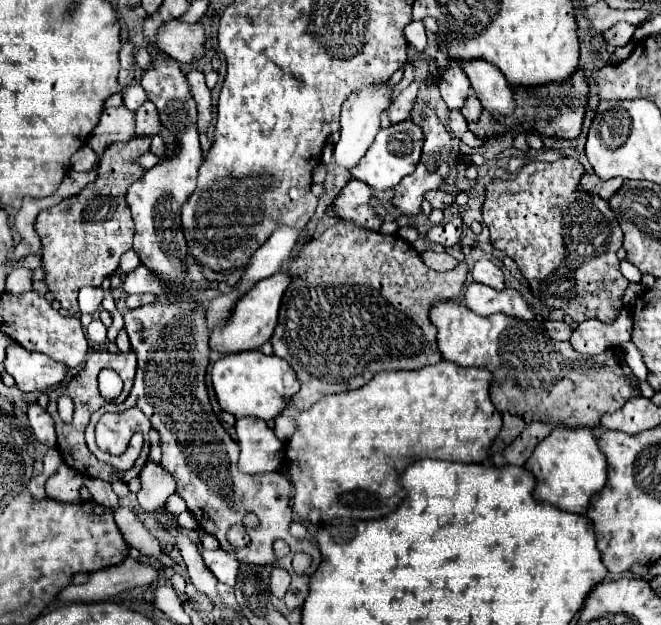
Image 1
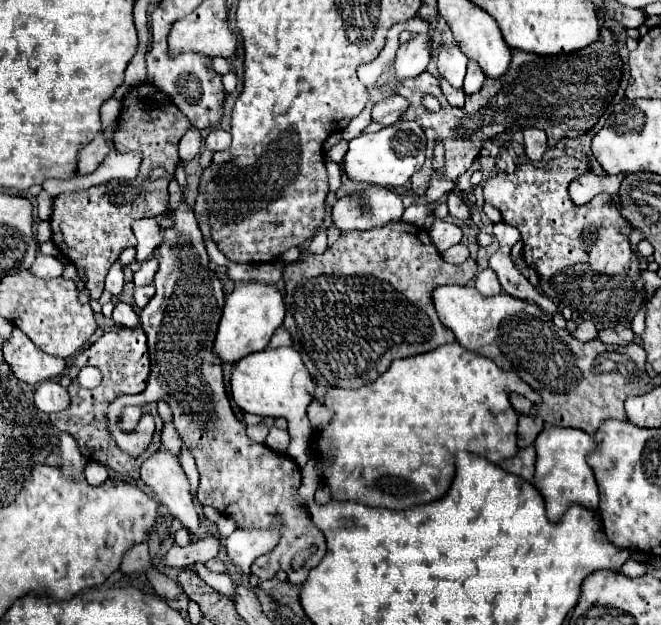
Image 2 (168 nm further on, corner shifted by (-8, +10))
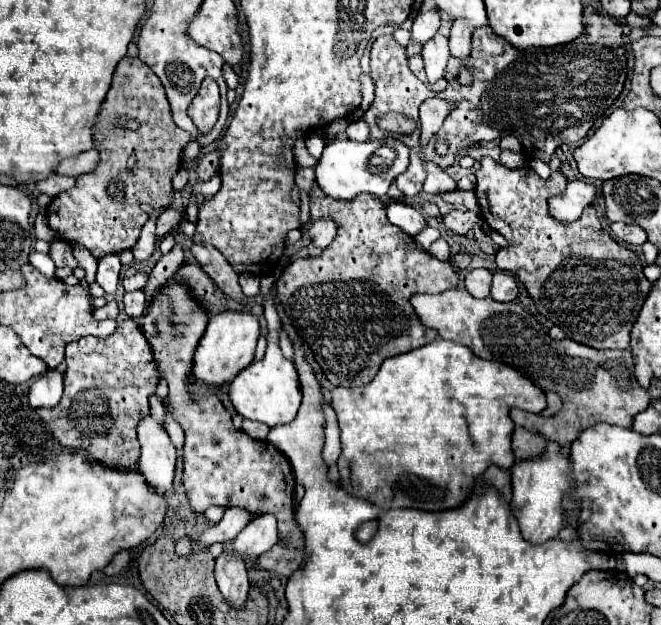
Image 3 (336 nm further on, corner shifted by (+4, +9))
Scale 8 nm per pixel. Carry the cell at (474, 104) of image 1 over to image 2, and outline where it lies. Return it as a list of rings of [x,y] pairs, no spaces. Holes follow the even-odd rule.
[[[468,61],[468,73],[466,73],[466,81],[464,81],[464,93],[476,93],[484,83],[484,71],[480,69],[480,65],[476,65],[476,61]]]

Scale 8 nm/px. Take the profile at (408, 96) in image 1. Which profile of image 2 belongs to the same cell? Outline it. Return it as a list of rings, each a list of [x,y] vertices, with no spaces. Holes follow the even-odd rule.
[[[394,95],[388,101],[382,101],[382,103],[374,105],[374,109],[372,109],[372,121],[380,123],[384,127],[386,125],[394,125],[402,117],[402,113],[406,111],[406,107],[408,107],[408,101],[404,97],[400,97],[400,95]]]

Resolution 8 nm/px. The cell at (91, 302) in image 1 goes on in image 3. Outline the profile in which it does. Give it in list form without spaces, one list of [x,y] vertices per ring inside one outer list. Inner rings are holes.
[[[108,254],[108,256],[100,258],[100,262],[98,262],[96,282],[98,282],[108,294],[114,294],[114,292],[116,292],[120,268],[122,268],[122,264],[120,264],[118,254]]]

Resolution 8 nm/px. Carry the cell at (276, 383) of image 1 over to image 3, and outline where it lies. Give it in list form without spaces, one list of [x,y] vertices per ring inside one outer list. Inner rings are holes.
[[[276,268],[272,274],[262,276],[262,288],[260,292],[264,294],[264,316],[268,322],[268,348],[262,360],[254,360],[250,366],[246,366],[242,372],[236,374],[236,378],[230,382],[230,402],[234,406],[234,410],[248,420],[256,420],[256,422],[264,422],[270,428],[272,426],[280,426],[280,424],[288,424],[296,418],[300,402],[302,402],[302,392],[300,392],[300,382],[298,382],[298,372],[294,368],[294,364],[290,360],[284,358],[282,350],[280,350],[280,326],[282,326],[274,300],[268,294],[270,288],[274,286],[274,282],[280,276],[280,268]]]

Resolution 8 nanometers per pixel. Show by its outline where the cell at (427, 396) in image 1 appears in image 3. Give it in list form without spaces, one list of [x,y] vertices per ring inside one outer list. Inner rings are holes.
[[[436,338],[428,346],[384,360],[374,380],[360,388],[334,388],[330,406],[340,422],[340,486],[350,496],[364,498],[380,510],[420,508],[436,512],[462,504],[476,478],[492,462],[506,470],[514,464],[510,450],[514,424],[508,418],[508,410],[516,406],[528,412],[542,412],[546,398],[542,390],[536,390],[536,386],[510,366],[482,360],[462,344]]]

